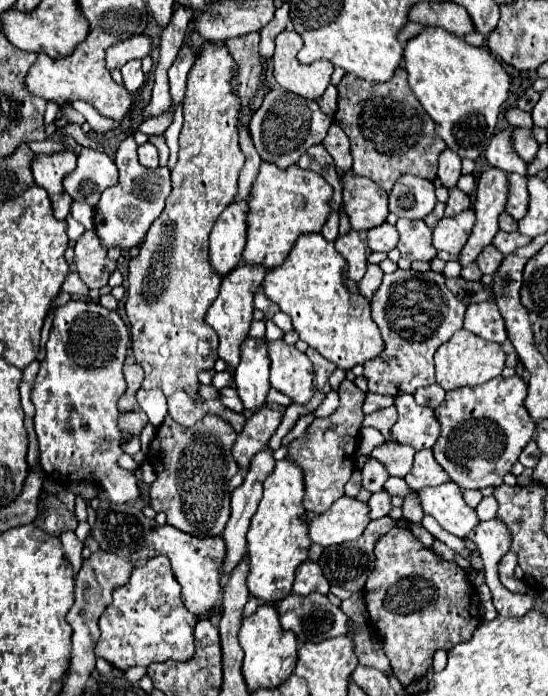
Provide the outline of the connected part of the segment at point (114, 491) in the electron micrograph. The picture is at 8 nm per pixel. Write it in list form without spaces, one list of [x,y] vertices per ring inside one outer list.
[[[70,300],[54,314],[50,338],[46,342],[46,358],[40,362],[40,372],[34,382],[32,402],[36,406],[34,428],[40,444],[40,464],[44,472],[60,482],[96,482],[106,498],[114,504],[128,504],[140,498],[140,486],[134,472],[118,466],[118,458],[124,454],[122,444],[134,434],[118,426],[120,412],[116,402],[126,392],[126,380],[122,364],[130,348],[130,332],[116,310],[108,310],[98,302]]]

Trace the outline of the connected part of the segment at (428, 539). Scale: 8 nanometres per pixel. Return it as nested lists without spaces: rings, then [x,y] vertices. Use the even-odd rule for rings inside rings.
[[[408,522],[408,530],[426,546],[426,548],[432,548],[432,542],[434,542],[434,536],[420,524],[414,524],[414,522]]]

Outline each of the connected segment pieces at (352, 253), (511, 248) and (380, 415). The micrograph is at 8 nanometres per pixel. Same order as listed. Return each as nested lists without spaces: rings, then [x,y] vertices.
[[[350,230],[348,234],[338,236],[334,240],[334,246],[348,262],[348,278],[358,282],[366,272],[366,244],[360,234],[356,230]]]
[[[502,230],[498,231],[498,234],[494,236],[494,240],[492,240],[492,244],[502,252],[502,254],[512,254],[512,252],[516,252],[516,248],[522,248],[524,244],[530,244],[532,242],[532,238],[528,238],[528,236],[524,236],[524,234],[520,234],[520,232],[512,232],[512,234],[508,234],[508,232],[504,232]]]
[[[390,406],[390,408],[380,408],[380,410],[372,412],[372,414],[365,415],[362,427],[378,428],[384,434],[386,440],[392,440],[390,428],[392,428],[394,422],[396,422],[396,408]]]

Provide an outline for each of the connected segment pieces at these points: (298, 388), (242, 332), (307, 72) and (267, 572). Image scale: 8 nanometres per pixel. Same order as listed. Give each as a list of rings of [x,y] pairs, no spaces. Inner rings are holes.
[[[284,340],[278,342],[268,342],[268,356],[272,360],[270,366],[270,384],[272,388],[280,390],[282,394],[290,396],[294,404],[308,404],[310,398],[314,396],[314,370],[312,370],[312,362],[310,358],[300,352],[296,346],[288,346]]]
[[[238,264],[232,272],[228,272],[222,278],[220,284],[220,294],[214,300],[214,304],[210,306],[206,320],[208,324],[216,330],[218,338],[220,338],[220,346],[218,346],[218,356],[230,366],[230,370],[236,368],[236,364],[240,362],[240,344],[242,340],[248,336],[250,330],[250,322],[252,322],[252,312],[254,312],[254,294],[260,288],[264,276],[266,276],[266,268],[264,266],[252,266],[252,264]]]
[[[284,30],[276,38],[276,50],[272,56],[274,78],[288,92],[304,96],[306,100],[318,100],[330,86],[334,66],[326,60],[308,66],[300,64],[296,58],[298,48],[302,48],[302,40],[294,30]]]
[[[290,458],[276,462],[274,472],[264,482],[264,496],[248,530],[250,574],[248,588],[254,596],[268,602],[280,602],[292,590],[296,568],[306,562],[312,542],[308,540],[308,518],[302,504],[304,498],[304,470]]]

